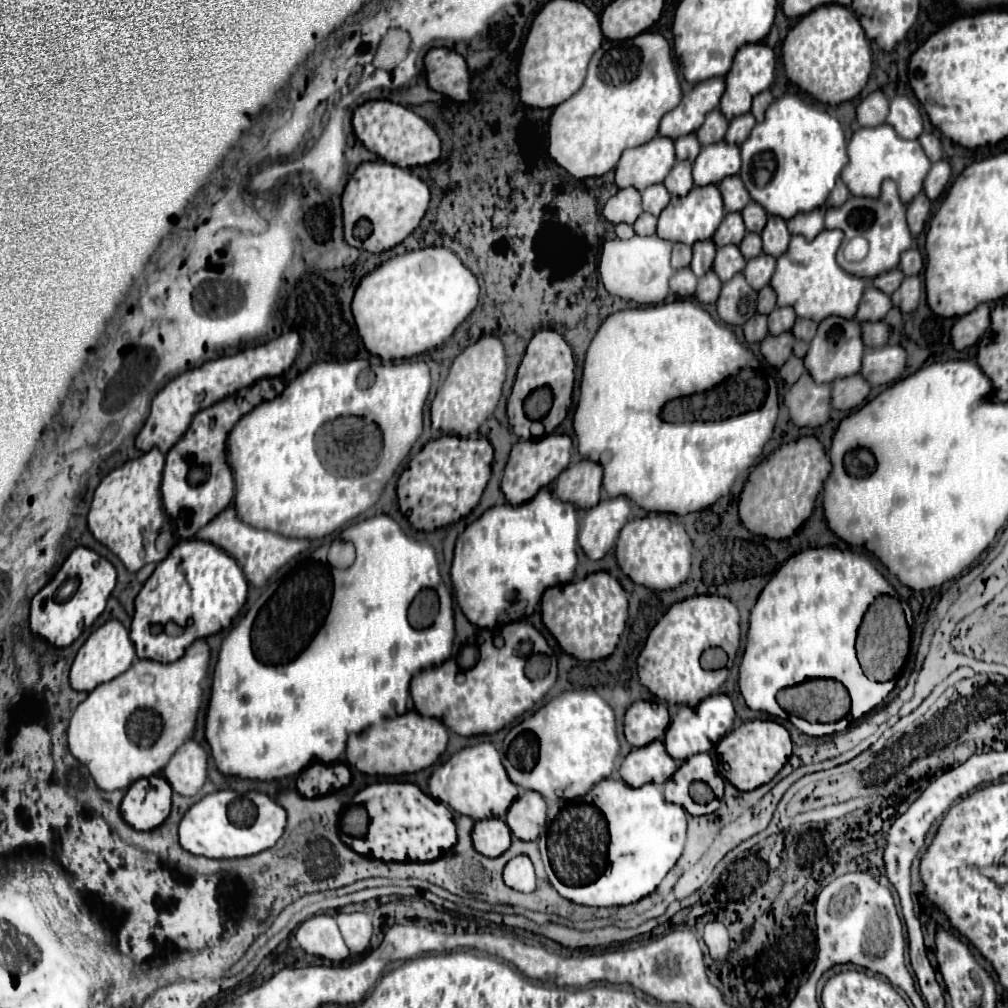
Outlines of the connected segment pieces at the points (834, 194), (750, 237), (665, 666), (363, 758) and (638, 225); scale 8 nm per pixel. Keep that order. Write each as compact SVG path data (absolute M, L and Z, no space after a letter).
M837 179L835 189L829 193L827 207L839 207L839 205L843 205L843 203L847 201L847 197L849 197L849 189L847 189L847 185L845 185L841 179Z
M747 233L747 235L743 237L739 249L741 249L741 253L743 253L745 259L753 259L753 257L761 255L761 253L763 253L761 235L757 235L757 233Z
M697 595L679 601L671 605L669 611L651 629L647 643L637 659L639 681L663 701L693 707L699 703L699 699L717 693L727 677L727 669L705 671L699 667L701 653L711 645L719 645L727 651L727 655L735 655L739 647L737 607L721 595Z
M407 711L401 717L385 721L381 727L371 727L367 733L351 735L347 741L347 761L369 775L417 773L439 759L447 747L447 739L447 729L439 719L423 717L417 711Z
M641 213L641 217L637 217L637 221L633 223L633 229L637 235L653 235L655 225L657 225L657 217L653 217L651 213Z

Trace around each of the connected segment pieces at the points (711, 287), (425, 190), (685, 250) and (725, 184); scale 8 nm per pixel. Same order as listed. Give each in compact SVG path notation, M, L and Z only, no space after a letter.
M709 271L709 273L705 273L705 277L699 279L695 297L701 303L715 303L719 297L719 291L721 291L721 281L713 271Z
M369 161L361 163L357 171L351 175L347 181L347 187L343 191L343 231L345 231L345 241L351 245L351 239L361 241L361 247L371 253L381 253L387 251L395 245L399 245L423 219L425 211L429 207L429 187L409 171L389 165L387 161Z
M675 243L673 245L673 255L671 255L671 267L673 269L683 269L683 267L689 267L689 263L691 263L691 247Z
M739 175L725 177L725 181L721 181L717 187L721 191L721 197L723 197L727 213L741 211L751 201L751 197L749 197L749 193L747 193L747 189L745 189L745 185L743 185Z

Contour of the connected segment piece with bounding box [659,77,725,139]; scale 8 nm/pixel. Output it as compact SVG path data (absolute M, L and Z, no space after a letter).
M721 77L697 83L691 89L691 93L687 93L673 111L663 115L659 125L659 135L677 139L695 133L703 125L705 115L717 107L717 101L721 101L723 91L725 91L725 81Z

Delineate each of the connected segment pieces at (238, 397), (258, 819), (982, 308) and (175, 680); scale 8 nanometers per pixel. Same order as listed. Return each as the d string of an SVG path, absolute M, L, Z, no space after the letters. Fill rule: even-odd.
M271 379L269 389L263 387L263 383L255 383L249 389L239 389L233 397L225 397L225 401L217 401L217 405L211 405L193 417L181 441L177 441L177 445L167 453L161 495L163 507L173 517L181 539L193 539L203 525L221 513L221 509L231 505L233 471L227 463L227 435L245 413L261 401L277 397L283 389L285 385L281 379ZM267 391L271 397L267 397ZM211 419L215 419L215 423L211 423Z
M215 791L195 803L179 823L179 843L193 855L211 859L233 859L249 857L273 847L285 829L287 813L281 805L269 799L265 793L237 793L237 791Z
M977 305L977 309L973 309L973 313L967 313L963 317L959 317L951 329L951 341L955 349L965 349L971 347L979 341L979 337L985 333L985 329L989 327L989 313L991 307L989 305Z
M197 639L193 645L189 645L185 655L173 663L135 659L133 665L121 677L115 677L113 681L99 685L89 693L89 697L83 703L79 703L67 729L69 751L83 765L87 765L91 777L101 789L127 789L133 781L159 773L167 765L175 749L191 737L201 707L201 681L207 675L207 665L209 645L203 639Z

